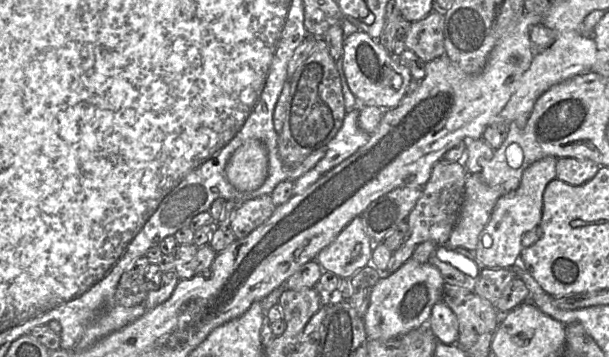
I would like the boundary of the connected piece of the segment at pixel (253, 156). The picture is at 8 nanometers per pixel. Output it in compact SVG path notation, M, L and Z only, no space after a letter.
M250 139L230 157L226 166L228 182L241 192L262 186L268 174L268 156L263 143Z

